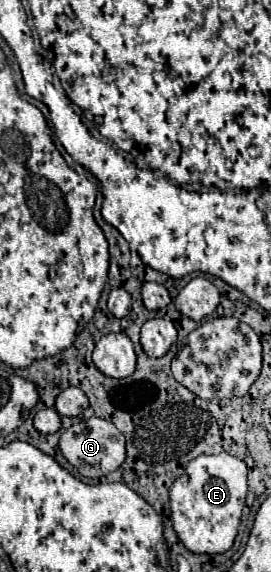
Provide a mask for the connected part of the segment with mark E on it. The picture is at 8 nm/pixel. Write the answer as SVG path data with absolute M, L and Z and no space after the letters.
M231 454L197 456L169 488L171 520L179 542L195 554L223 554L233 546L247 496L247 466Z

